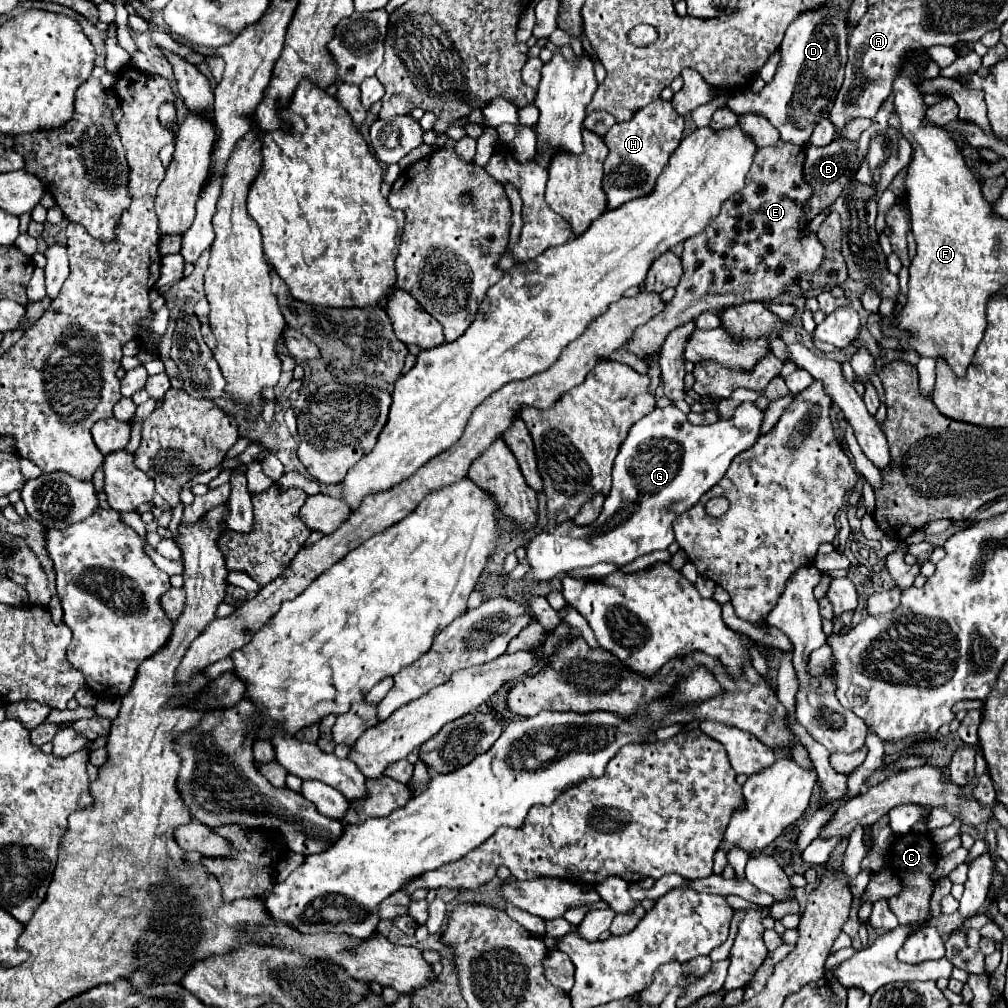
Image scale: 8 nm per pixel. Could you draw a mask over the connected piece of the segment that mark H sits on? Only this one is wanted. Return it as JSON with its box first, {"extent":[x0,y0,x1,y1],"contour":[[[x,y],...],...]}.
{"extent":[604,99,684,209],"contour":[[[658,99],[636,111],[626,123],[616,123],[604,137],[608,145],[608,157],[604,161],[604,191],[608,195],[608,209],[618,209],[620,205],[652,193],[656,179],[664,171],[670,155],[682,141],[684,119],[674,113],[670,101]]]}

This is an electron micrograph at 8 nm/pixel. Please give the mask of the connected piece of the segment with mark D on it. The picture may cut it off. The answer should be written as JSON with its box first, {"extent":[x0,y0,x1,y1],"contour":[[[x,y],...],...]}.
{"extent":[728,7,848,147],"contour":[[[822,7],[818,11],[806,11],[806,15],[800,15],[796,19],[796,23],[790,23],[790,27],[786,29],[784,41],[780,43],[782,59],[778,63],[772,83],[766,85],[758,95],[748,93],[748,89],[734,93],[728,99],[728,107],[736,115],[760,113],[760,115],[768,117],[768,121],[778,129],[782,141],[804,147],[814,131],[814,125],[818,125],[822,119],[826,119],[830,113],[830,107],[834,105],[834,95],[838,95],[838,91],[842,87],[842,79],[844,79],[842,67],[846,63],[846,55],[848,55],[848,23],[838,15],[838,11],[832,7]]]}

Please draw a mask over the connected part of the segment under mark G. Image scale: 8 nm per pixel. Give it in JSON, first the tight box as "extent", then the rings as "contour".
{"extent":[524,401,764,581],"contour":[[[744,401],[736,407],[734,415],[730,419],[720,419],[714,425],[708,427],[694,427],[688,423],[686,415],[670,407],[656,407],[650,415],[634,423],[630,429],[626,441],[620,447],[620,453],[614,461],[612,469],[612,489],[606,497],[604,509],[600,517],[586,527],[574,527],[572,521],[566,521],[558,525],[554,533],[538,533],[526,547],[528,561],[530,561],[530,573],[524,577],[526,581],[550,581],[556,575],[576,569],[576,567],[590,567],[596,563],[614,563],[618,567],[632,563],[636,557],[652,553],[656,549],[668,549],[668,545],[674,541],[672,521],[686,509],[698,503],[698,499],[714,487],[730,467],[732,459],[750,449],[756,439],[760,437],[760,427],[764,421],[764,411],[754,401]]]}

